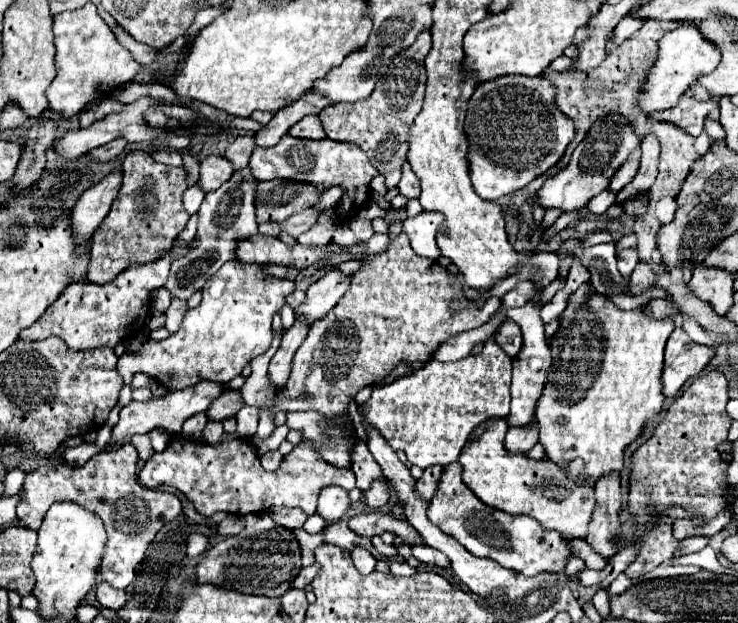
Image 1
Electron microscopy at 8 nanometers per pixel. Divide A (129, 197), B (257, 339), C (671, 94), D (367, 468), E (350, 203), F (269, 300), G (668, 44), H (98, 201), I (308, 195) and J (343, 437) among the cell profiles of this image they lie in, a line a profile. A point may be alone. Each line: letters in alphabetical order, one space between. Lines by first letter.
A
B F
C G
D
E
H
I
J

